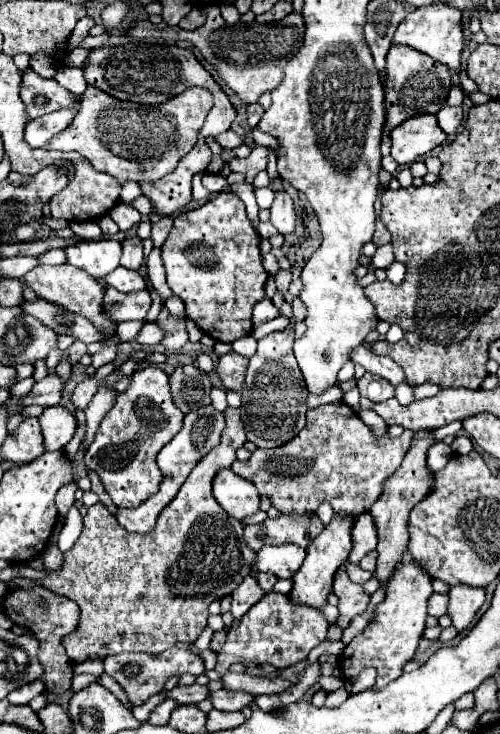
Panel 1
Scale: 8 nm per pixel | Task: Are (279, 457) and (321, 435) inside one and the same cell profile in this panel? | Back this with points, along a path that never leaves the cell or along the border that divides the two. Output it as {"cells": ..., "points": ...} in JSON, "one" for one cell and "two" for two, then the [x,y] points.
{"cells":"one","points":[[294,445],[315,441]]}

